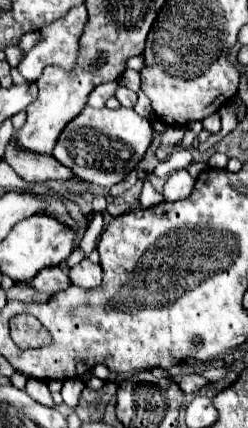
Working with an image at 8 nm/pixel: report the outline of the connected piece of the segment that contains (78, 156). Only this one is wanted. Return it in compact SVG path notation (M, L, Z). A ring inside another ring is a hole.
M86 106L74 118L74 122L70 122L62 130L52 154L58 162L68 166L76 176L86 180L88 184L110 188L122 182L136 168L136 164L144 158L152 142L152 136L152 124L130 108L96 110Z

